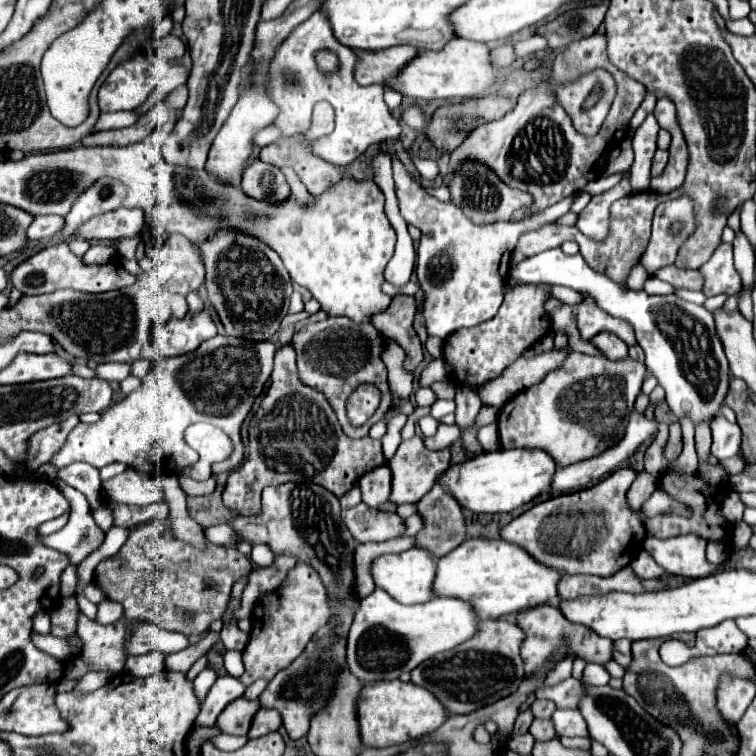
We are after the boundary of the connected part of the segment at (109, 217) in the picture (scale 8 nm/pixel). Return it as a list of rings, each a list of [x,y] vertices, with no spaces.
[[[119,208],[101,216],[93,216],[75,232],[83,240],[121,240],[139,236],[145,226],[143,210],[139,208]]]

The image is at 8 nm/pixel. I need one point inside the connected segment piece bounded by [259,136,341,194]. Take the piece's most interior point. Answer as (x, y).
(312, 171)

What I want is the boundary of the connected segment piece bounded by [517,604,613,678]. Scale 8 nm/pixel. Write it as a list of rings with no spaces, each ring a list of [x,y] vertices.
[[[549,604],[535,606],[535,608],[519,612],[517,614],[517,624],[525,632],[525,640],[521,644],[521,658],[525,662],[525,678],[531,678],[531,676],[535,676],[541,670],[549,670],[551,664],[553,664],[553,652],[559,646],[567,648],[565,656],[573,654],[575,658],[583,658],[585,662],[605,664],[607,660],[611,660],[613,642],[609,638],[601,638],[599,634],[595,634],[593,630],[587,630],[585,626],[567,622],[567,618],[563,618],[561,610],[553,608]]]

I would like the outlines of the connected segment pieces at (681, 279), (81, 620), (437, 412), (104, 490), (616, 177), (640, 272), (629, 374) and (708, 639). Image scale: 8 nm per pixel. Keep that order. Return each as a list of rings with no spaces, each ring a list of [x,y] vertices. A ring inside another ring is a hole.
[[[667,266],[655,272],[663,282],[673,284],[675,288],[685,288],[685,290],[701,290],[703,286],[703,276],[699,270],[681,270],[677,266]]]
[[[79,612],[77,634],[85,642],[81,658],[89,666],[89,670],[117,674],[125,668],[127,660],[125,640],[129,634],[129,626],[125,620],[103,626],[95,620],[89,620],[83,612]]]
[[[437,400],[431,406],[431,416],[435,420],[441,420],[445,414],[451,414],[451,412],[455,412],[455,402],[453,400]]]
[[[129,470],[102,482],[101,495],[104,500],[145,506],[164,501],[161,486],[157,482],[149,482],[147,474],[139,474],[137,470]]]
[[[393,156],[393,180],[401,216],[407,224],[413,224],[421,230],[415,274],[423,290],[421,314],[427,334],[445,340],[459,328],[475,326],[493,318],[503,302],[503,288],[509,278],[509,258],[521,234],[539,230],[541,226],[555,222],[559,216],[569,212],[571,202],[581,192],[589,192],[593,196],[601,194],[617,185],[624,175],[625,172],[621,172],[593,180],[571,198],[565,198],[563,202],[537,212],[533,218],[521,222],[495,222],[487,226],[477,226],[457,206],[439,202],[437,198],[425,194],[421,190],[421,184],[409,176],[405,164]]]
[[[637,264],[637,266],[631,270],[631,274],[629,274],[627,286],[629,286],[631,290],[643,290],[643,284],[645,284],[647,278],[649,278],[649,274],[645,272],[645,268],[643,268],[641,264]]]
[[[571,352],[563,360],[563,364],[555,370],[551,370],[543,382],[537,382],[535,386],[523,390],[511,402],[507,402],[497,416],[497,426],[499,426],[499,442],[501,448],[539,448],[545,450],[559,468],[571,466],[581,460],[589,460],[593,456],[599,456],[601,452],[609,450],[623,438],[629,414],[633,410],[635,398],[641,392],[641,382],[645,378],[645,364],[625,358],[625,360],[607,360],[603,356],[587,356],[581,352]]]
[[[733,620],[721,622],[711,628],[703,628],[697,632],[695,648],[699,654],[723,654],[723,652],[739,652],[745,646],[745,634],[737,628]]]

